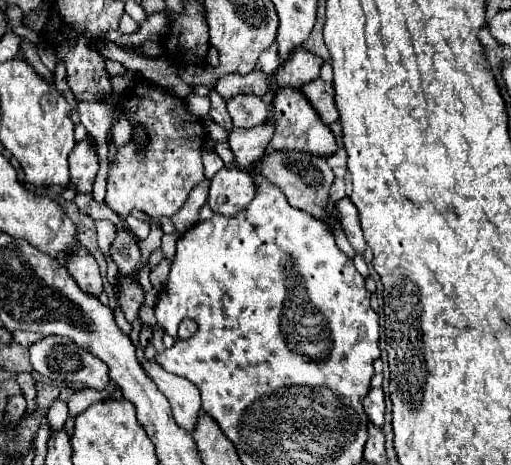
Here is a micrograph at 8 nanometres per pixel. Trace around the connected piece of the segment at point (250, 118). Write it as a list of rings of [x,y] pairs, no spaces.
[[[240,94],[238,98],[232,98],[228,102],[228,112],[230,112],[236,128],[256,128],[268,120],[268,108],[266,108],[264,98],[254,98],[252,94]]]

